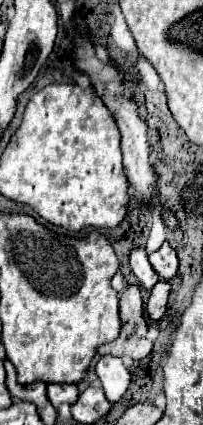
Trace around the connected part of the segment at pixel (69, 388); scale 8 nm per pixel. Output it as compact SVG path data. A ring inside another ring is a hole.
M48 384L46 394L48 394L48 400L52 402L52 406L60 406L62 402L72 404L72 400L78 400L76 384Z

